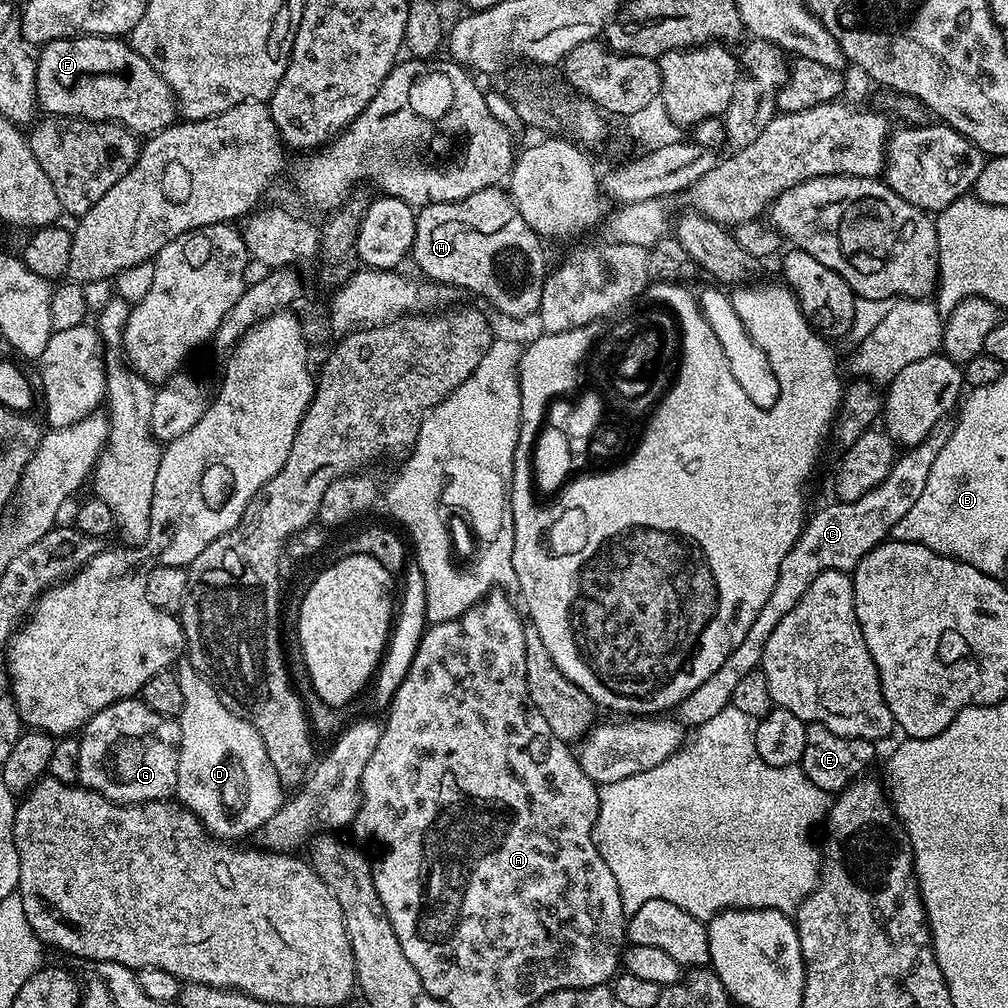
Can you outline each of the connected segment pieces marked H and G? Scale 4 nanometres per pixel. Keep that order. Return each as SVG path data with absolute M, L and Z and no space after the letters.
M503 187L478 190L461 200L449 204L430 204L416 213L416 233L410 253L411 263L416 263L429 281L453 289L469 288L489 300L504 316L520 320L523 316L535 317L540 311L544 289L544 248L542 238L529 226L518 212L512 197Z
M129 698L114 702L90 717L78 739L80 753L76 775L79 783L91 792L102 794L115 804L145 804L147 800L169 799L175 793L180 753L179 719L150 710L139 698Z

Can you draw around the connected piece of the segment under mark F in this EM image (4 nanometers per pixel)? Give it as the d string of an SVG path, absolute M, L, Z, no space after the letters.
M78 36L71 40L51 40L43 45L36 56L36 103L49 116L74 116L81 120L123 124L140 138L161 132L178 120L176 96L158 70L134 51L131 43L114 36Z

